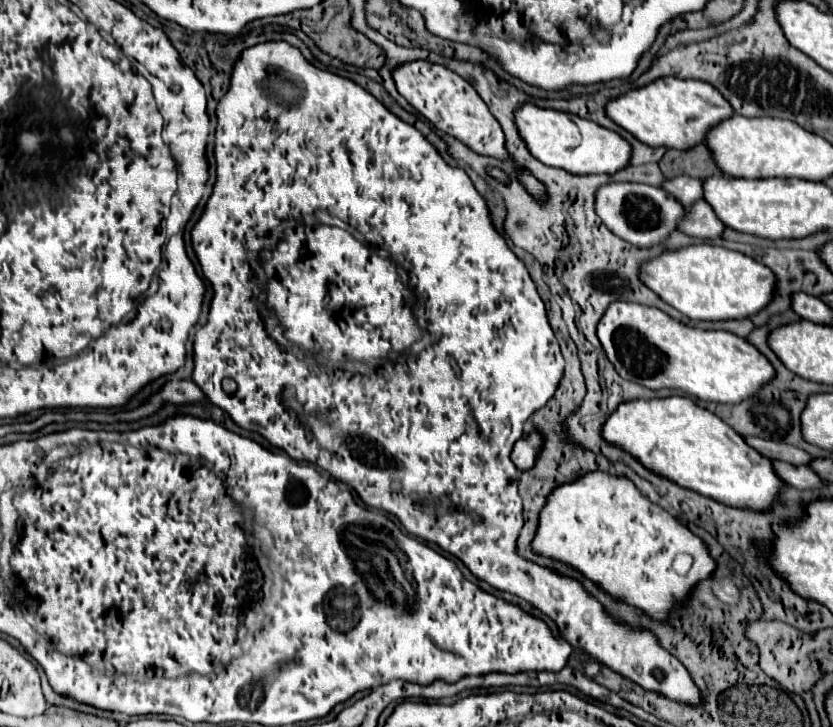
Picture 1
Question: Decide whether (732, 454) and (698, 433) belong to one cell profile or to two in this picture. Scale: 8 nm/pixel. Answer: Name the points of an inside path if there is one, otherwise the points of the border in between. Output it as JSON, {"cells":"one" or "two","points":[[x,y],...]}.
{"cells":"one","points":[[735,452],[726,446]]}

